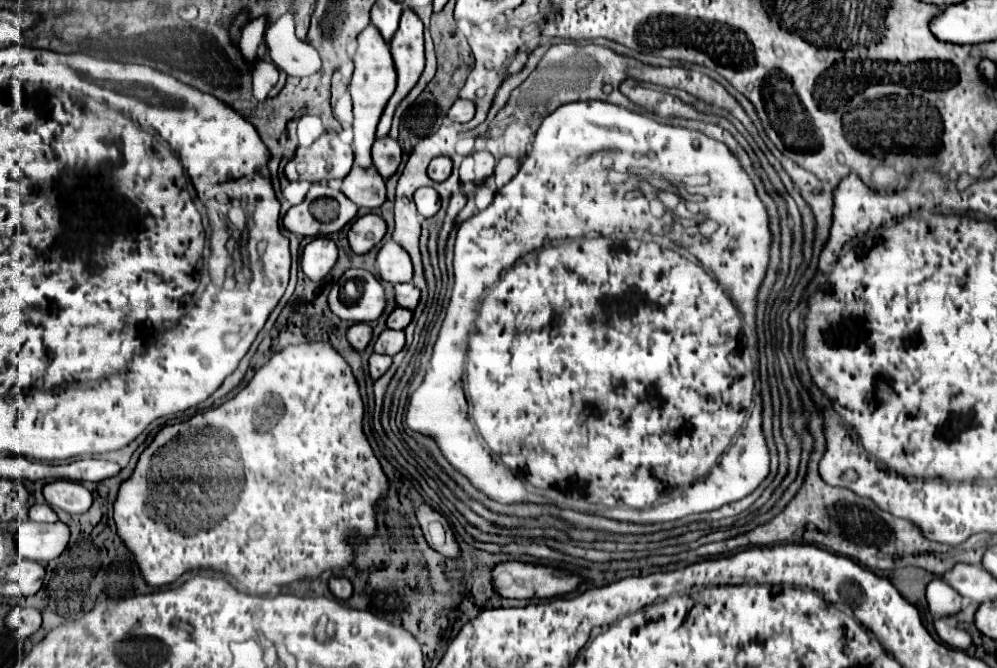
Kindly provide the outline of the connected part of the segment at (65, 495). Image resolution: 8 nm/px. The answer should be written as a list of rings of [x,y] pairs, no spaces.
[[[52,480],[44,486],[44,498],[52,508],[68,514],[84,514],[92,506],[92,494],[78,482]]]

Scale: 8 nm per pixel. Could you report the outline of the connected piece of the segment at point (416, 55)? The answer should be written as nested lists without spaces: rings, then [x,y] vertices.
[[[406,8],[400,18],[400,28],[396,30],[392,42],[390,42],[390,52],[392,60],[398,72],[398,86],[392,98],[388,100],[384,114],[378,124],[376,136],[382,138],[390,132],[392,116],[396,106],[402,102],[402,98],[414,88],[418,82],[422,70],[424,70],[424,24],[416,16],[414,10]]]

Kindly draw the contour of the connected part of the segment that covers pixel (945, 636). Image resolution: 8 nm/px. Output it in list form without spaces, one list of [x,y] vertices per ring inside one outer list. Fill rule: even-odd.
[[[944,618],[936,620],[934,626],[936,626],[938,636],[940,636],[946,644],[950,644],[950,646],[954,646],[954,648],[966,650],[966,648],[972,644],[972,636],[970,636],[966,630],[960,630],[960,628],[956,628],[956,626],[950,626]]]

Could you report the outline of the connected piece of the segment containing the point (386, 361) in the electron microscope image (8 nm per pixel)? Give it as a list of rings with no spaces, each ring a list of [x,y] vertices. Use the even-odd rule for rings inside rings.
[[[372,354],[372,356],[370,356],[370,362],[368,362],[368,366],[370,366],[370,376],[372,376],[374,380],[378,380],[378,378],[390,368],[390,364],[392,364],[392,358],[390,358],[390,356],[386,356],[386,354]]]

